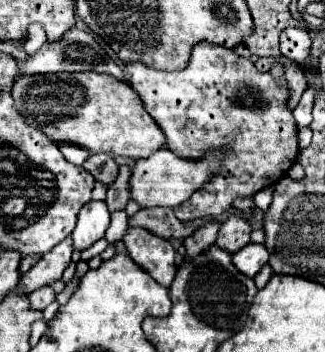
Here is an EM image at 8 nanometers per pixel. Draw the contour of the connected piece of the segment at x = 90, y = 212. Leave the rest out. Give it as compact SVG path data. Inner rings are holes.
M88 201L80 213L76 229L72 231L74 249L88 249L92 243L104 237L106 229L110 225L110 211L106 207L106 201Z

